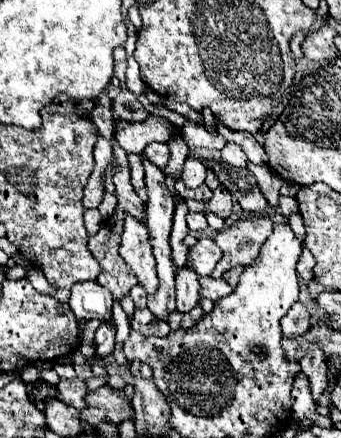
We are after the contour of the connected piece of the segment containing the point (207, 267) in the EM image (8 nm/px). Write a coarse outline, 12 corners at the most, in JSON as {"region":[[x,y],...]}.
{"region":[[210,237],[190,247],[188,265],[212,275],[220,261],[220,247]]}

